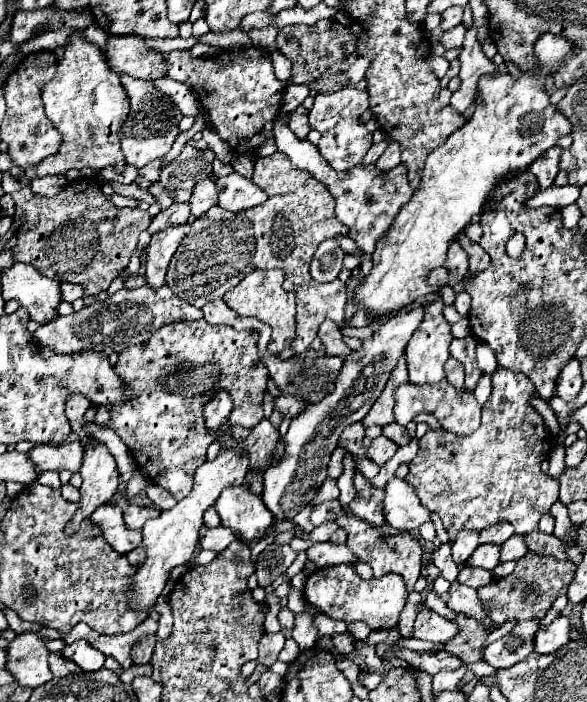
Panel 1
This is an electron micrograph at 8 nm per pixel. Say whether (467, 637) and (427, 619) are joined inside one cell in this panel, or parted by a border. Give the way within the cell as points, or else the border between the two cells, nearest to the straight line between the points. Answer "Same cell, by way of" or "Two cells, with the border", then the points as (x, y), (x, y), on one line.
Two cells, with the border (444, 644), (444, 642), (450, 641), (450, 638), (455, 637), (455, 635), (458, 633), (458, 627), (452, 621)

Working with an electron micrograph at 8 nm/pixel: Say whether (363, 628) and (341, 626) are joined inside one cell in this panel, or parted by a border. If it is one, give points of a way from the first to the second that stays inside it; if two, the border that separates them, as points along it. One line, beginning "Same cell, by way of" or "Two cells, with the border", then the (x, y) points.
Two cells, with the border (348, 624), (349, 631), (351, 631), (351, 633), (353, 633), (353, 635), (355, 635), (357, 639), (360, 639), (361, 641), (365, 642)

